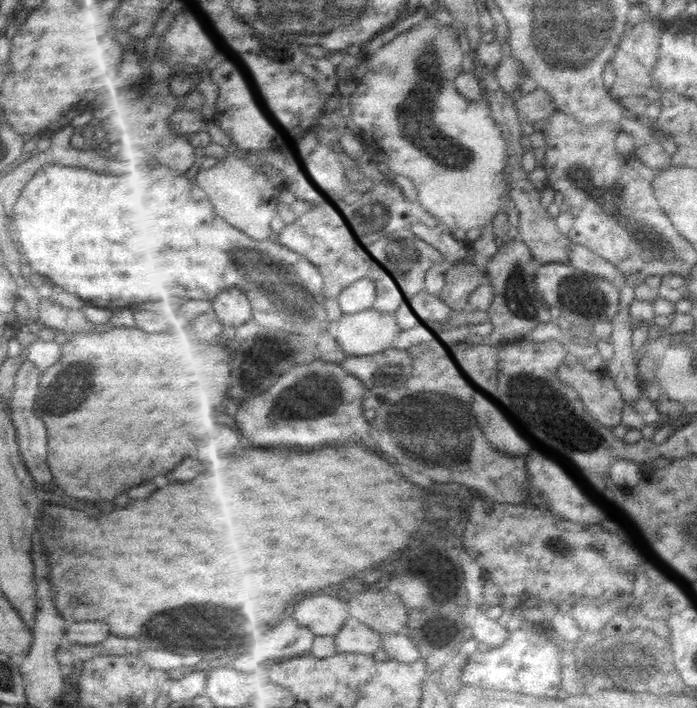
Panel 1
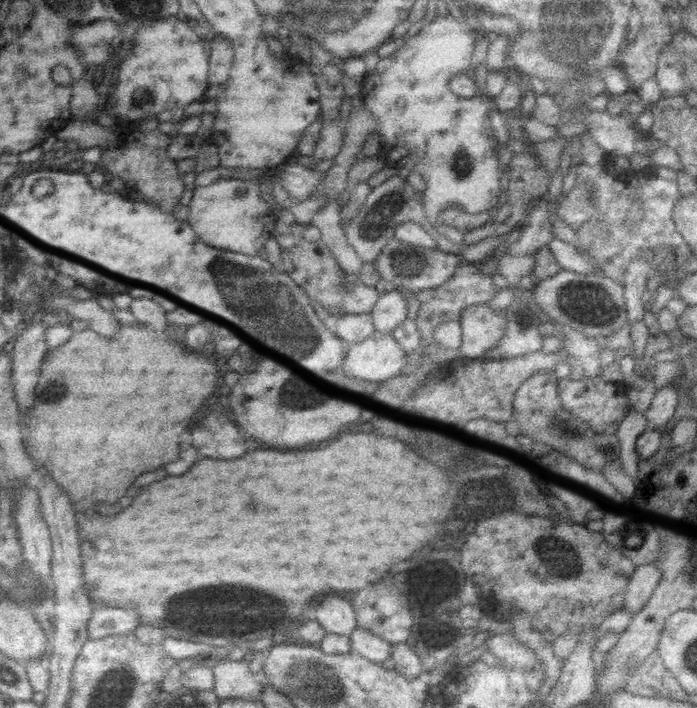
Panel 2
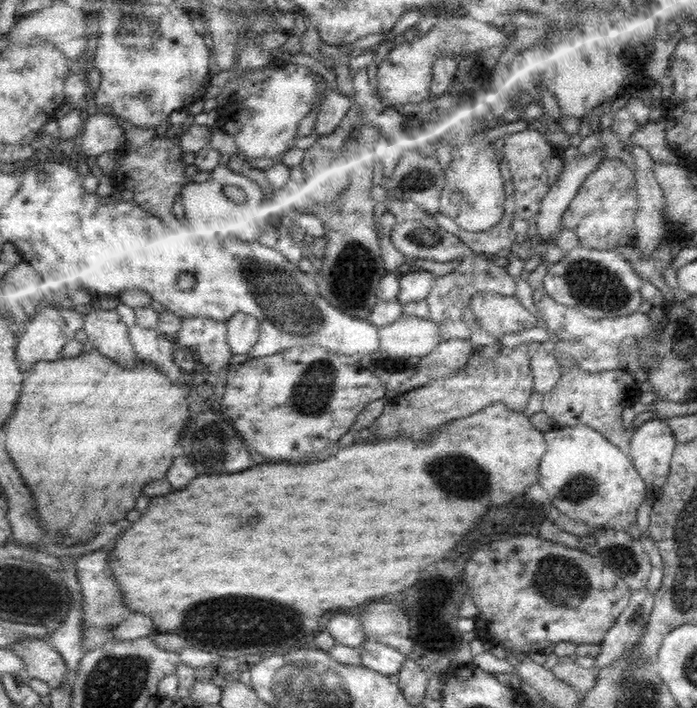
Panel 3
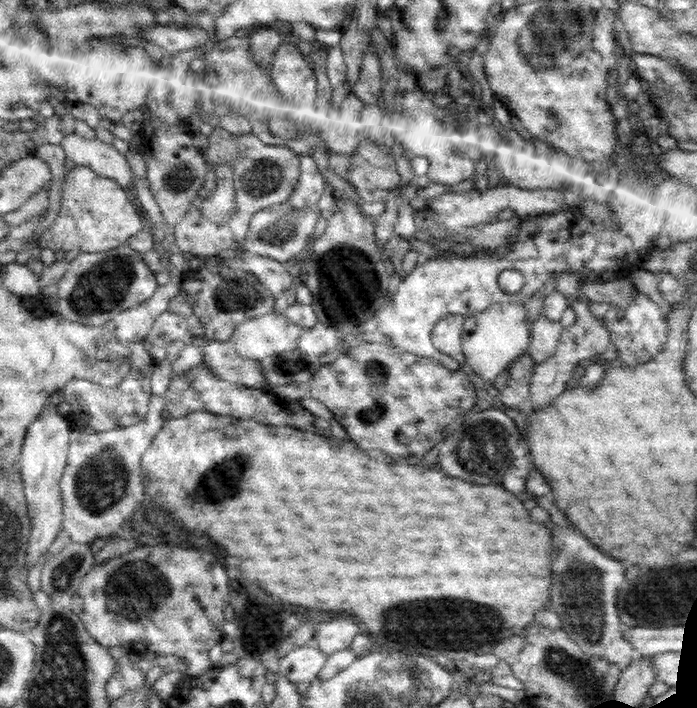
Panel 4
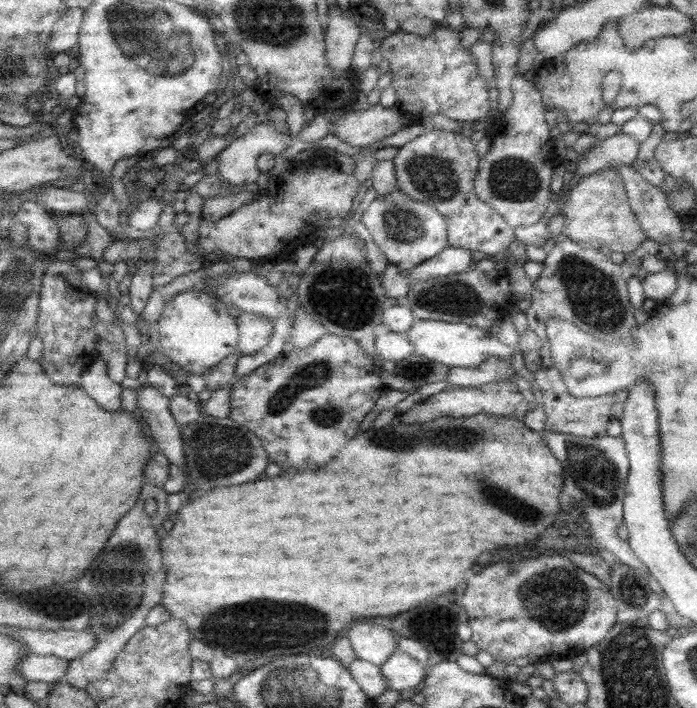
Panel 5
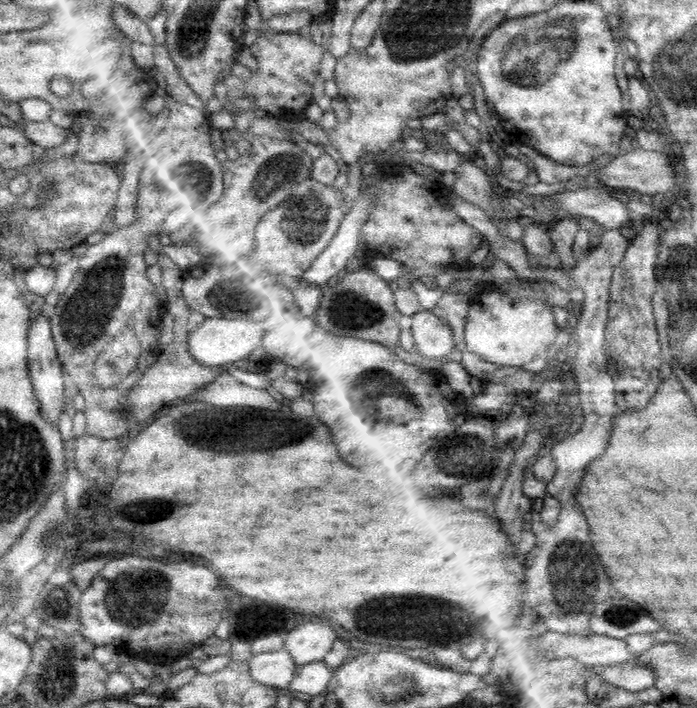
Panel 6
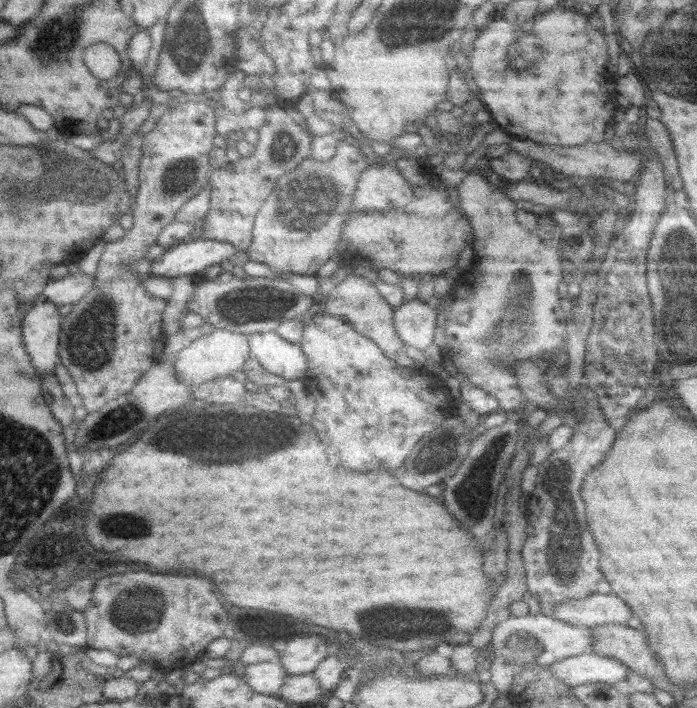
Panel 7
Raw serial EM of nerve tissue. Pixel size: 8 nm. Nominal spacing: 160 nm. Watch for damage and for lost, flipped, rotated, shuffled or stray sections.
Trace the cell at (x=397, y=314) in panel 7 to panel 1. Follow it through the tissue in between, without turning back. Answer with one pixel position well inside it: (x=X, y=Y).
(x=233, y=308)

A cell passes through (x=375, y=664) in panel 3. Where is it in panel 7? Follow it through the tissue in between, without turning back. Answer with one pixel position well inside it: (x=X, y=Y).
(x=267, y=678)

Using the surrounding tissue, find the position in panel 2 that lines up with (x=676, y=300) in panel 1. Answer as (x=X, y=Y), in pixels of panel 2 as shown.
(x=681, y=309)

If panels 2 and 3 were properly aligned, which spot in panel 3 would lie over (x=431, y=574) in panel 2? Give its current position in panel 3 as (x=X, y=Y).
(x=432, y=583)

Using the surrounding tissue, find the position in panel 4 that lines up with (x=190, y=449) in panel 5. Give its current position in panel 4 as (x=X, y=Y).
(x=501, y=448)

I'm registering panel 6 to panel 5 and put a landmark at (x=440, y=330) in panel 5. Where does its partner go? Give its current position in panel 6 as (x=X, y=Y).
(x=252, y=323)

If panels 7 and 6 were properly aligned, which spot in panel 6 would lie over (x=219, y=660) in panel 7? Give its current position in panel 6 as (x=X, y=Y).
(x=214, y=653)

